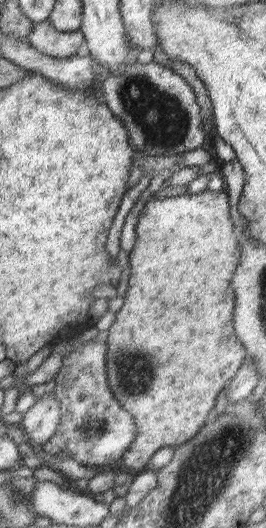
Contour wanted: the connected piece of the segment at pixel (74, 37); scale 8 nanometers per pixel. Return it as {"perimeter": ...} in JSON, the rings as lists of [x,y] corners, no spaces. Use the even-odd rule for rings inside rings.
{"perimeter":[[[45,20],[35,23],[26,39],[37,51],[57,59],[63,59],[76,55],[83,43],[84,35],[80,29],[72,32],[57,31],[48,20]]]}

